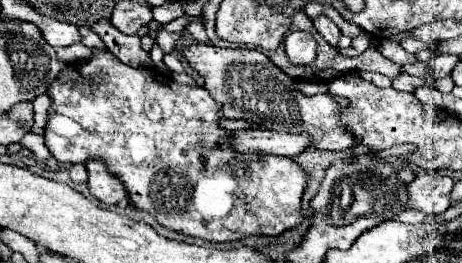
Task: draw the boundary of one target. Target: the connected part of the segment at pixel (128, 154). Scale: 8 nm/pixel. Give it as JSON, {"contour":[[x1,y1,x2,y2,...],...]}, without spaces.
{"contour":[[93,49,93,57,87,63,77,63,77,65,69,65,69,69,65,69,65,77,59,77,47,91,51,95,51,107,49,107,49,117,47,117,47,125,45,125,45,145,49,147,49,151,53,153,53,157,57,161,63,163,85,163,89,157,101,157,105,161,109,161,109,169,113,169,113,173,117,173,117,177,121,177,129,199,135,207,149,211,161,225,181,231,185,235,191,237,201,237,205,241,233,241,233,239,241,239,247,235,281,235,287,229,293,229,297,225,303,223,303,215,301,215,301,197,305,191,305,185,309,181,309,173,295,163,289,157,279,157,279,155,249,155,249,153,239,153,237,149,233,149,233,131,223,129,219,125,219,121,223,119,221,113,221,105,211,99,211,95,203,89,203,87,187,87,187,85,179,85,173,79,169,79,167,75,161,75,157,69,141,69,141,67,129,67,125,63,121,63,113,53,105,53,105,51,97,51]]}

